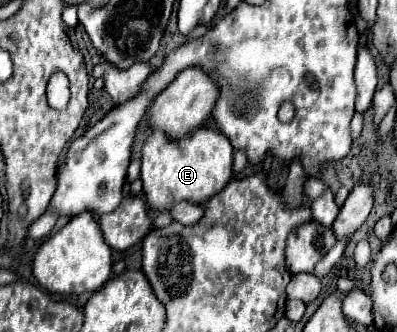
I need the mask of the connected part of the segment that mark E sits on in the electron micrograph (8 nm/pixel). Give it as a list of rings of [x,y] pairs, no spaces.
[[[200,127],[176,141],[170,141],[158,129],[148,129],[142,147],[142,183],[148,207],[154,211],[166,211],[180,201],[206,203],[206,199],[220,193],[232,179],[232,155],[234,149],[230,139],[208,127]]]

